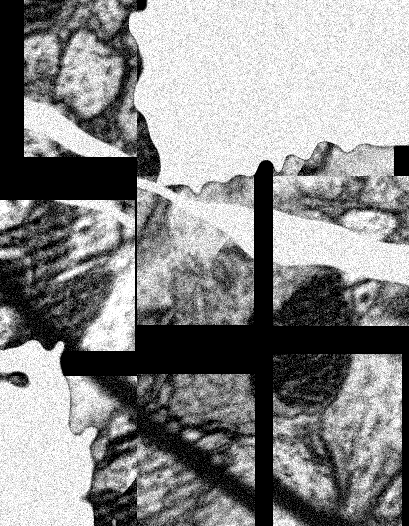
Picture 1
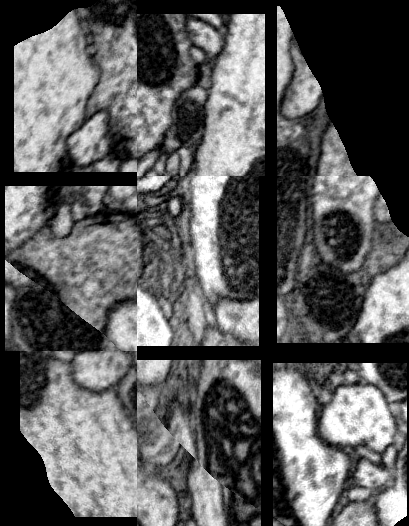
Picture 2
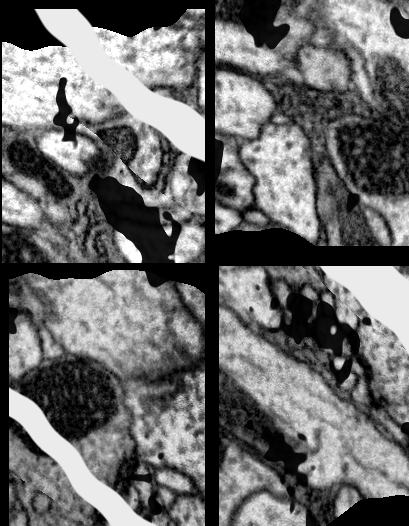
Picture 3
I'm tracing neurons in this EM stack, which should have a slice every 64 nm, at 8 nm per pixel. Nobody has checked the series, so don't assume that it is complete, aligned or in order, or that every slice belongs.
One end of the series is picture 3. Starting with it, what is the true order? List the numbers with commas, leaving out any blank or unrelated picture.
3, 1, 2

